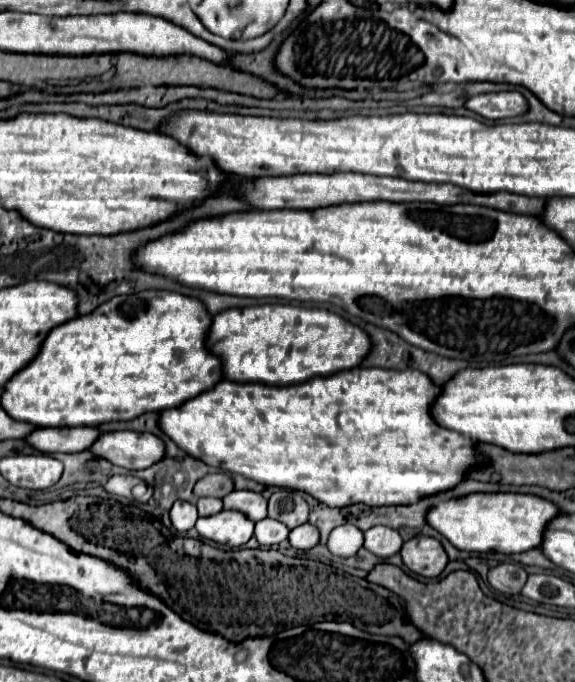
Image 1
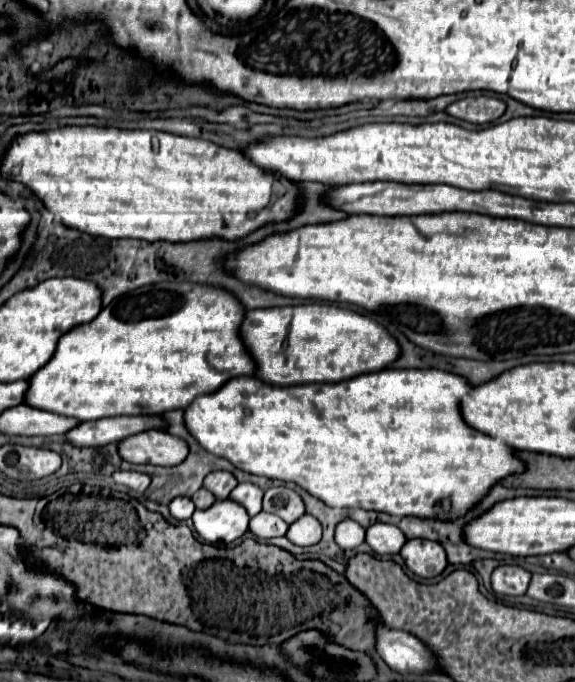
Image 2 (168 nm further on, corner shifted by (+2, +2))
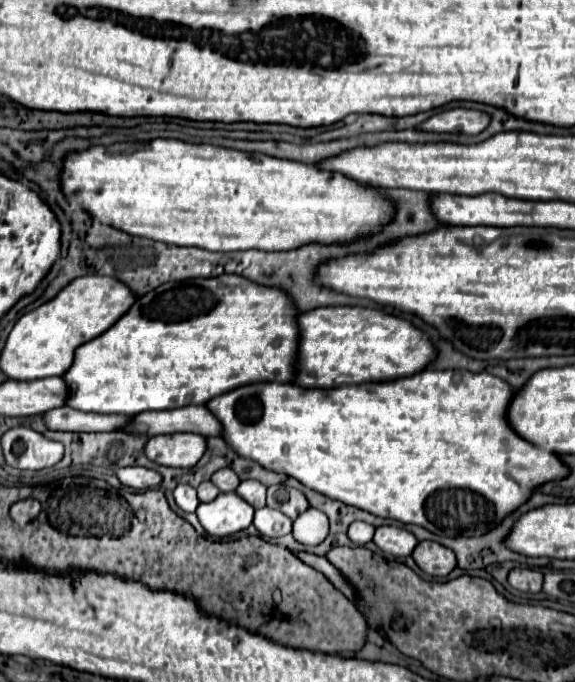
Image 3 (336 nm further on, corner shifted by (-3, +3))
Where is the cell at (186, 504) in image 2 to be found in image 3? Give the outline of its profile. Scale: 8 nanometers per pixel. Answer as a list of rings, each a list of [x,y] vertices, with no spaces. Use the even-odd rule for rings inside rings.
[[[180,483],[176,489],[174,489],[174,501],[176,505],[186,511],[186,513],[194,513],[196,507],[198,507],[198,497],[196,497],[196,489],[186,485],[186,483]]]

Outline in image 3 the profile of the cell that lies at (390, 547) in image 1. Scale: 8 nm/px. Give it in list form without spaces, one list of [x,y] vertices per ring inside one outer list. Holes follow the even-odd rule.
[[[384,525],[384,527],[376,529],[374,543],[382,551],[386,551],[394,557],[406,557],[414,551],[414,547],[418,545],[418,539],[406,529],[400,529],[400,527],[394,527],[394,525]]]

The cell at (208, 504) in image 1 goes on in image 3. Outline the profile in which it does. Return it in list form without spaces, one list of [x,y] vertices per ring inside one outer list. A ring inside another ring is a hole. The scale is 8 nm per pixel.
[[[202,481],[200,485],[198,485],[198,499],[202,501],[202,503],[208,503],[208,501],[214,501],[214,497],[220,493],[218,491],[218,487],[214,487],[212,485],[212,481]]]

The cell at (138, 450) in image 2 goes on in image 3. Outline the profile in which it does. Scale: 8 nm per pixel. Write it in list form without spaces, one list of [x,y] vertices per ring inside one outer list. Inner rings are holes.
[[[198,433],[156,435],[146,445],[148,459],[166,467],[190,467],[206,451],[206,437]]]

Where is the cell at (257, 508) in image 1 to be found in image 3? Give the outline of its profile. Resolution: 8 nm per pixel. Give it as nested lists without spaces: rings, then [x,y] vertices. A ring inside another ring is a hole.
[[[242,481],[236,489],[236,493],[248,501],[254,509],[260,509],[266,505],[266,487],[260,481]]]

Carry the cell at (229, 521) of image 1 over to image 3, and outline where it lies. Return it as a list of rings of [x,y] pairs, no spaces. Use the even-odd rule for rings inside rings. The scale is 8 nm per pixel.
[[[220,493],[214,501],[200,503],[196,515],[206,533],[226,537],[250,527],[254,509],[236,493]]]

